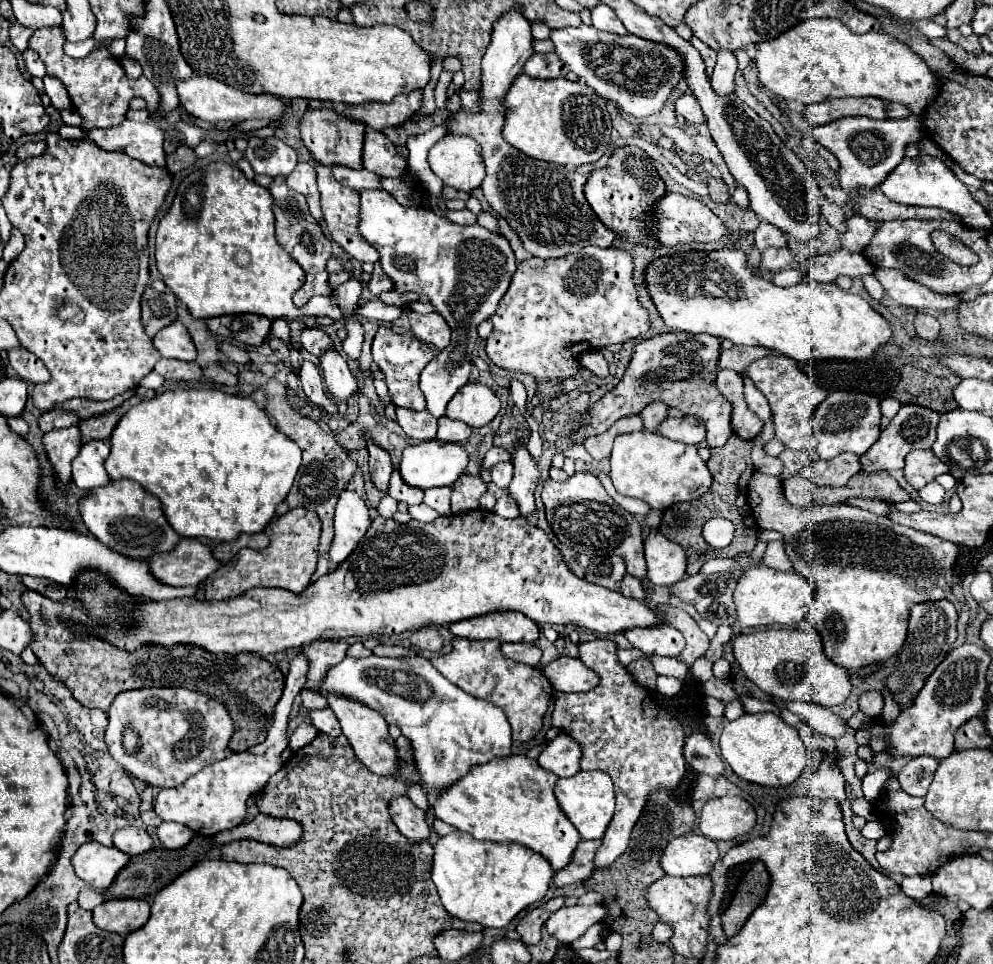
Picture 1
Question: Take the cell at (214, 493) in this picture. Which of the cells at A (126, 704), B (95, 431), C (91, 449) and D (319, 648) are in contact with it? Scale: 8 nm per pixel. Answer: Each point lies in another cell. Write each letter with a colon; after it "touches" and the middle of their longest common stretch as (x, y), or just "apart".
A: apart
B: touches (118, 422)
C: touches (106, 459)
D: apart

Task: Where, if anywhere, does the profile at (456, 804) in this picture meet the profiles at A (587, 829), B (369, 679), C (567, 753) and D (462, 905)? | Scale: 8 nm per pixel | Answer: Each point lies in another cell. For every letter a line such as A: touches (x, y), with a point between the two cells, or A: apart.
A: touches (564, 812)
B: touches (470, 771)
C: touches (546, 769)
D: touches (508, 844)

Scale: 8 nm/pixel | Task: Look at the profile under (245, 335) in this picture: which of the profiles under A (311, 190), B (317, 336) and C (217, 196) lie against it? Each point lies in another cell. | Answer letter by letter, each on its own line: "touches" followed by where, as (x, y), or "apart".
A: apart
B: apart
C: touches (241, 313)

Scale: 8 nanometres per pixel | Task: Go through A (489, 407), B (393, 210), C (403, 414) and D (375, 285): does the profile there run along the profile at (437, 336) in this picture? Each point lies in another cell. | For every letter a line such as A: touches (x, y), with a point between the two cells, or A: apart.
A: apart
B: touches (448, 327)
C: apart
D: apart

